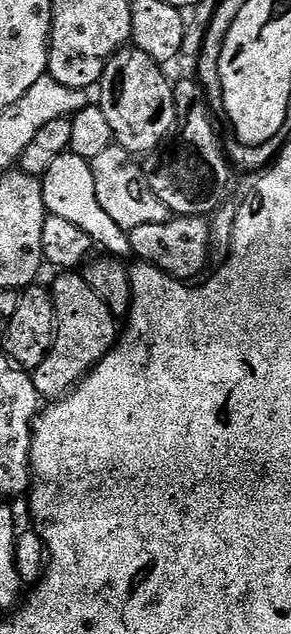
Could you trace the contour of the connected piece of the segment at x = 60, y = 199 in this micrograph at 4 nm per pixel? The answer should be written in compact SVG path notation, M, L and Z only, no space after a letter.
M67 151L61 158L53 161L53 166L41 178L43 182L43 197L48 213L66 218L89 234L92 245L104 248L104 253L115 258L127 258L132 255L131 238L128 229L117 226L105 210L101 210L101 202L97 202L97 186L93 186L93 170L91 161L81 158L77 154Z

